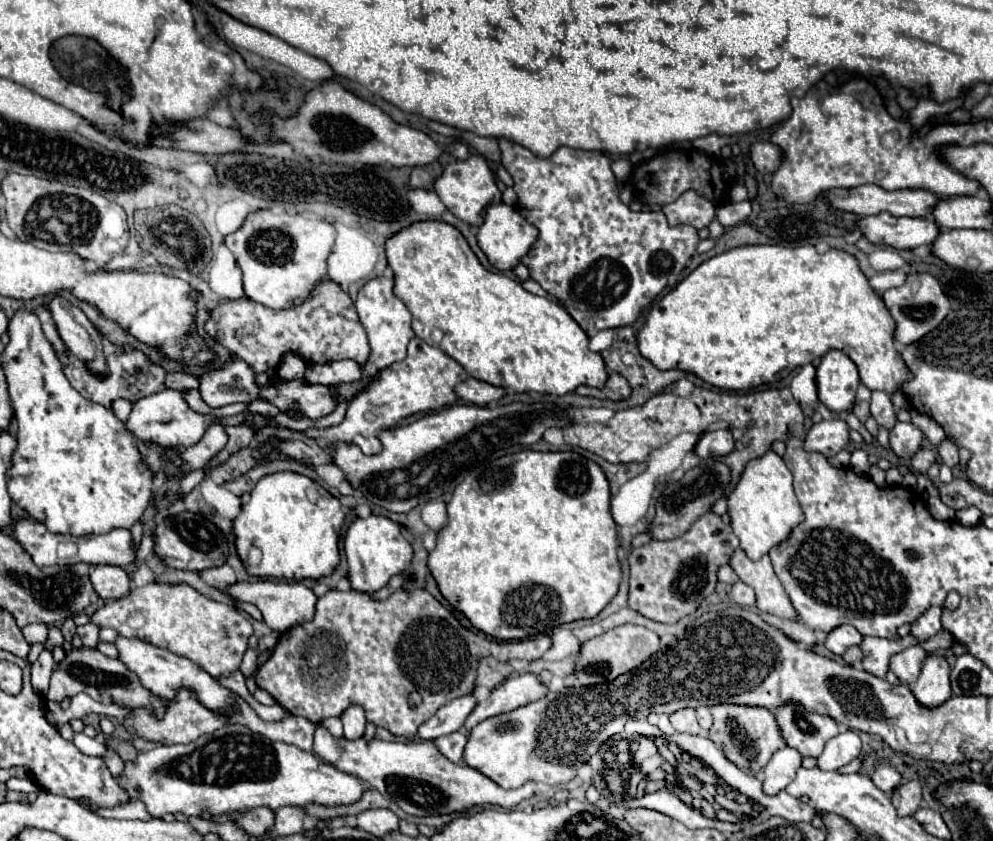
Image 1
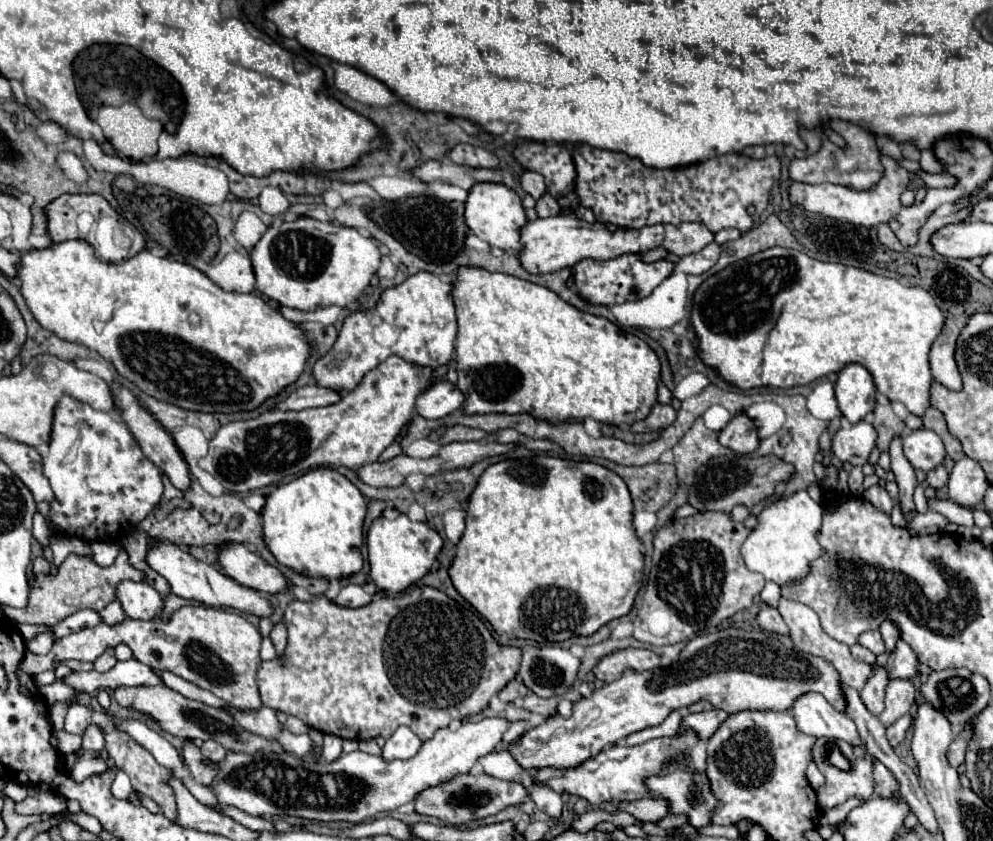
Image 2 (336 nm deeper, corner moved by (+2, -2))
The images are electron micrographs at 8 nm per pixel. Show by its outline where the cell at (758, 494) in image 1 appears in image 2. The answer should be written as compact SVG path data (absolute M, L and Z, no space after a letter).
M798 491L788 499L768 505L758 515L758 527L750 533L742 545L742 557L750 571L758 571L766 581L786 585L790 581L802 581L810 573L812 561L822 557L826 551L818 543L822 523L822 505L812 501L806 491Z

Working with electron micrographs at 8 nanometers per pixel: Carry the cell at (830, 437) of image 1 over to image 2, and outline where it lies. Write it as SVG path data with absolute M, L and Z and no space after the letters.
M854 423L852 427L840 429L834 435L832 453L850 465L864 465L876 447L876 437L878 433L870 423Z

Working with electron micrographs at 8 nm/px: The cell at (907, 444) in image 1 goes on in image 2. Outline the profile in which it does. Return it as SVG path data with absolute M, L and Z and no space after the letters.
M928 429L906 433L902 437L902 447L904 447L904 455L908 457L914 469L930 471L942 465L946 459L946 449L944 449L942 439L934 431L928 431Z

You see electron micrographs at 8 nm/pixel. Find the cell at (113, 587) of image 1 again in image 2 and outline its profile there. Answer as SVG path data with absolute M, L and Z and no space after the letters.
M122 581L118 585L118 601L130 619L154 619L160 617L164 599L146 581Z

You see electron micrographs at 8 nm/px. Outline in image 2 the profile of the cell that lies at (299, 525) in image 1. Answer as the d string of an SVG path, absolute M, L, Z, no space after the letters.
M318 467L306 475L280 485L262 511L264 541L278 563L324 579L342 579L358 573L362 559L362 527L366 519L366 499L360 489L336 469Z

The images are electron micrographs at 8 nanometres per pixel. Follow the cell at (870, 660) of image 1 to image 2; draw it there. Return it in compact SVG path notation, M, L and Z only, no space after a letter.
M874 665L874 675L868 679L866 687L860 691L860 697L866 709L872 715L880 715L884 711L884 689L888 685L888 675L882 667Z

